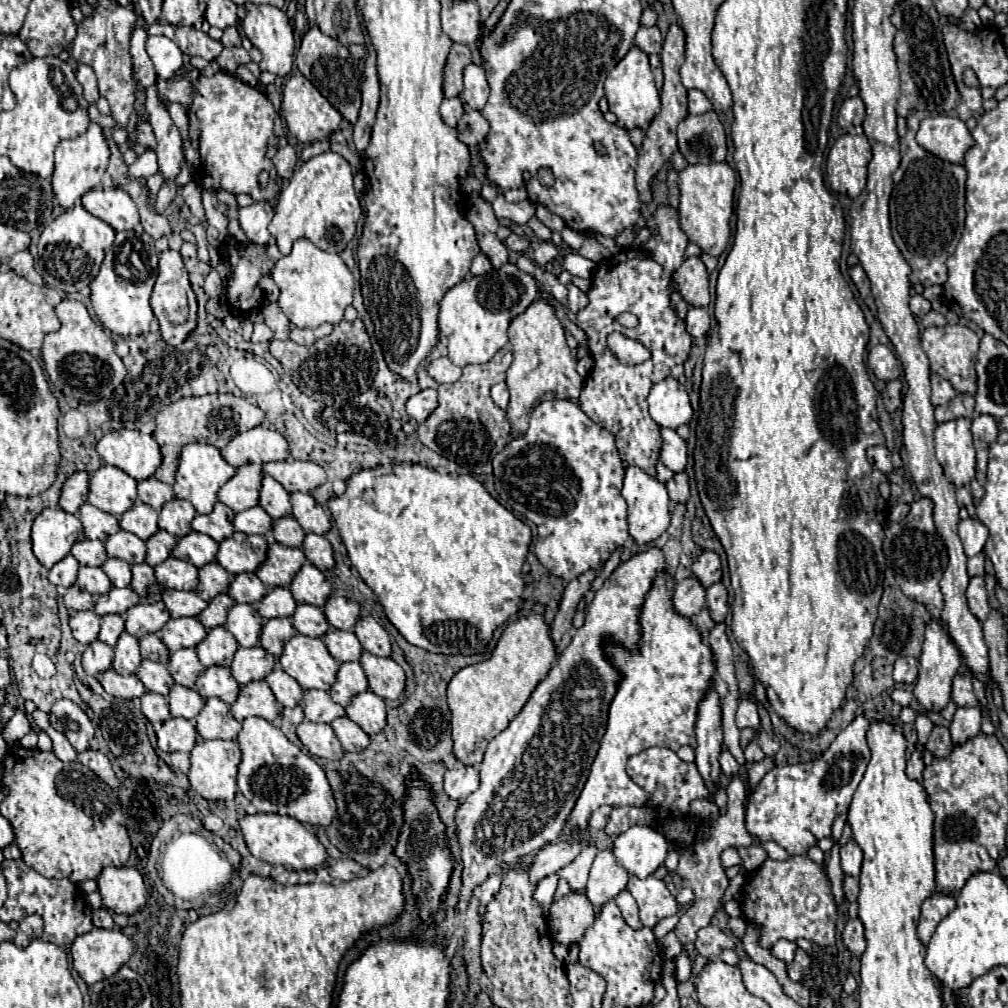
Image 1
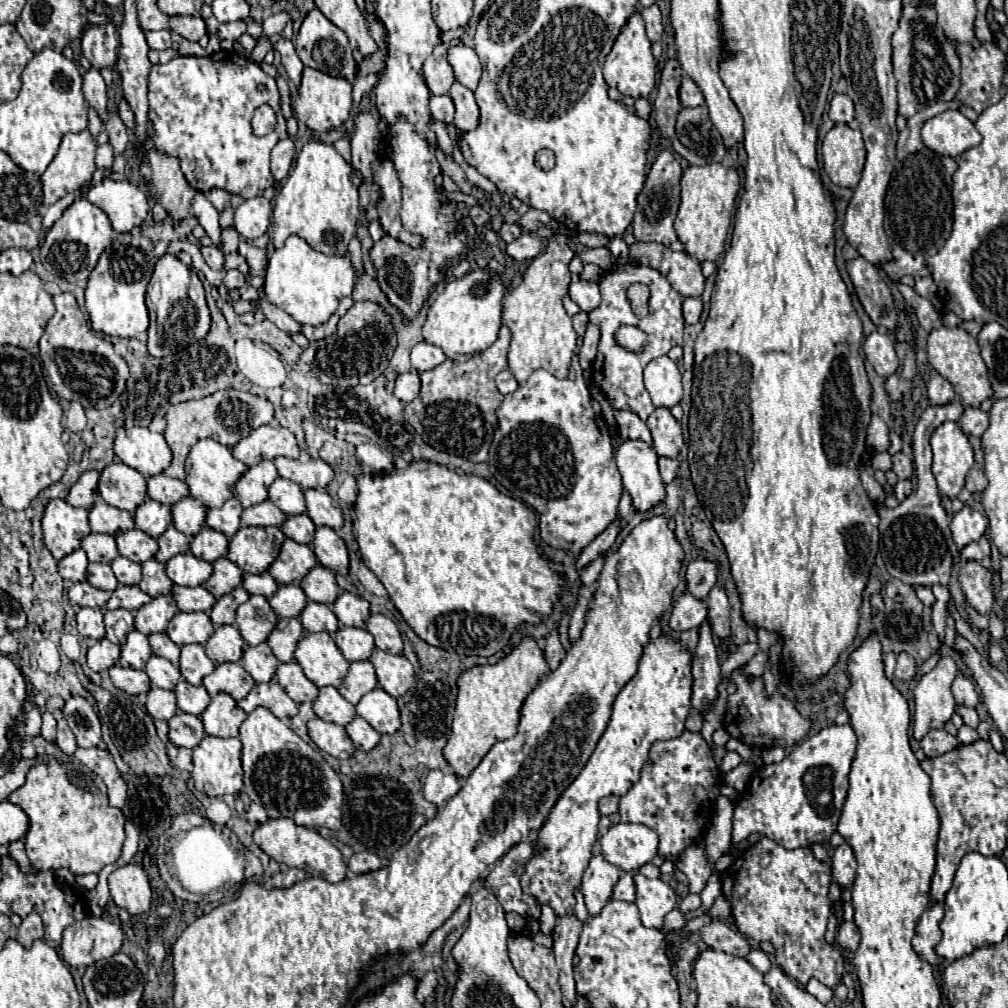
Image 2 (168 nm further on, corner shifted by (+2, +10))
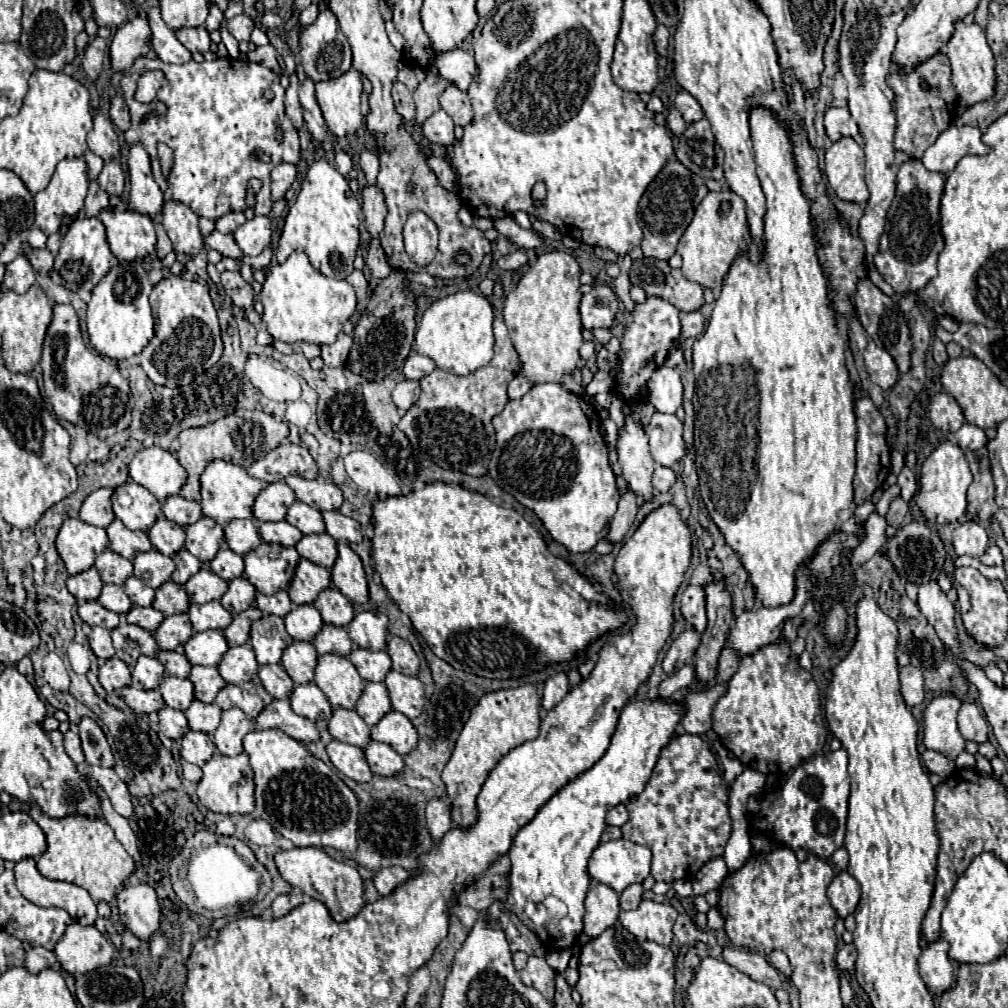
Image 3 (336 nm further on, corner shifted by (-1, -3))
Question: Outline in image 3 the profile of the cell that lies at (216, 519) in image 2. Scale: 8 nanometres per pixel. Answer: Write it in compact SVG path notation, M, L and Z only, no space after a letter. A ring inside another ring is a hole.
M252 519L230 521L228 527L224 529L224 535L226 535L228 547L238 555L246 555L248 551L256 549L262 543L260 533L258 533L258 525Z

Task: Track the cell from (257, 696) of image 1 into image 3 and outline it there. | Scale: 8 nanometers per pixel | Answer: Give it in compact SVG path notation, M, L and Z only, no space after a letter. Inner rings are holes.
M274 699L268 707L264 707L254 723L256 729L280 729L300 743L314 743L320 739L316 725L310 719L296 715L286 699Z

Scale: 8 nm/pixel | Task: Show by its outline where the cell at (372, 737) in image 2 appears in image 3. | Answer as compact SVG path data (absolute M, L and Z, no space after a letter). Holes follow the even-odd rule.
M372 741L364 749L364 753L366 753L366 759L368 759L368 765L370 765L372 773L376 773L376 775L394 777L394 775L398 775L404 769L402 757L386 743Z

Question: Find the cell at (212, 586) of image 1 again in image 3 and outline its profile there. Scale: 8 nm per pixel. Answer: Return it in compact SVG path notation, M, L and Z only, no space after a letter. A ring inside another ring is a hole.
M238 577L238 579L228 583L228 591L220 599L220 603L226 611L240 613L240 611L246 611L254 603L254 599L256 599L254 585L248 579Z

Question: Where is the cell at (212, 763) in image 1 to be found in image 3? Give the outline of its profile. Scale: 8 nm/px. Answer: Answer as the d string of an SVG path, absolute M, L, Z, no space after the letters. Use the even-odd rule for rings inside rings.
M216 753L202 765L202 771L204 777L198 783L198 799L206 809L222 815L250 815L254 811L254 773L246 753L236 757Z

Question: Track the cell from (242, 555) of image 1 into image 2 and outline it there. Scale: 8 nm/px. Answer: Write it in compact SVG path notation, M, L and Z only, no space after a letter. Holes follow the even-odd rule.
M241 526L229 540L227 558L247 574L259 574L277 558L285 536L277 526Z

